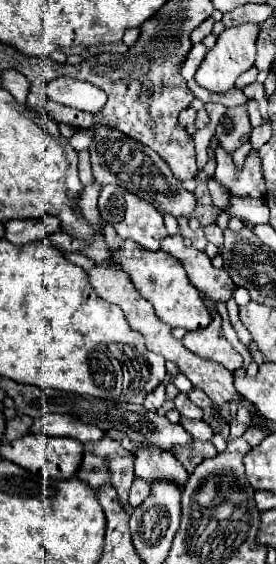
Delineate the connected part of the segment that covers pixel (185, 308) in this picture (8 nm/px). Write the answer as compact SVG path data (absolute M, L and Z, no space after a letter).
M93 182L91 186L85 186L81 190L81 194L77 196L77 206L79 206L81 216L85 218L85 222L89 222L89 226L93 226L93 230L97 234L93 238L89 238L89 242L85 242L81 238L73 238L67 232L57 232L57 234L51 236L53 246L57 246L59 250L65 250L65 252L81 252L81 254L93 258L97 264L101 264L101 262L121 262L121 266L125 270L129 270L129 276L133 278L135 288L141 292L141 296L145 300L151 302L151 306L155 308L155 314L165 324L169 324L171 328L185 328L189 332L205 328L211 322L211 314L205 308L197 288L189 282L189 278L185 274L185 268L181 264L177 264L177 260L173 256L165 254L163 250L155 250L155 252L145 250L145 248L137 246L137 242L133 242L133 240L123 240L123 244L117 250L109 250L105 246L105 222L101 220L99 210L97 210L99 190L101 190L101 184Z

